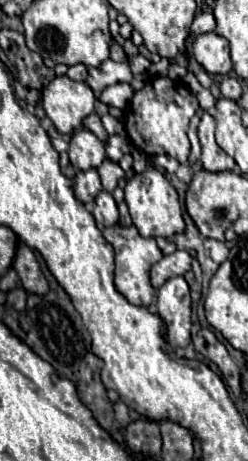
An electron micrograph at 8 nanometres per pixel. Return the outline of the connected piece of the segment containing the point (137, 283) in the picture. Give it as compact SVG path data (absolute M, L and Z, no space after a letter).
M108 227L102 231L106 241L114 247L114 263L116 263L116 289L132 303L140 307L148 307L154 299L154 289L150 285L150 267L162 259L162 251L156 245L156 239L144 239L136 227Z

